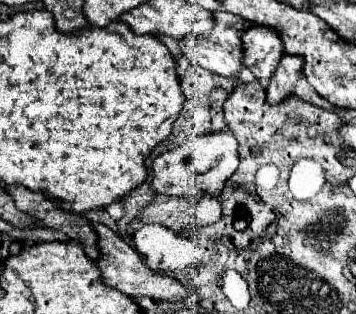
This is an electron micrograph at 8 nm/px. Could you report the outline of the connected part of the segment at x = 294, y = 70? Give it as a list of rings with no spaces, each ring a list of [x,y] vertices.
[[[283,55],[275,73],[269,79],[269,87],[267,87],[267,103],[281,103],[287,95],[293,93],[293,85],[297,83],[297,79],[301,77],[301,69],[303,69],[303,59],[295,57],[295,55]]]

